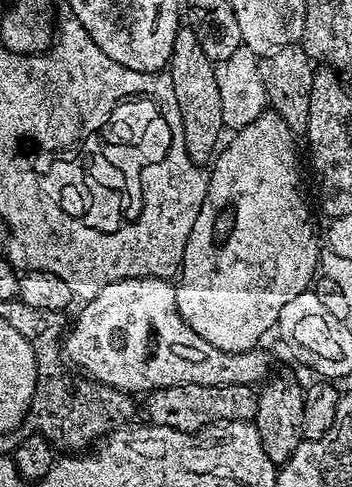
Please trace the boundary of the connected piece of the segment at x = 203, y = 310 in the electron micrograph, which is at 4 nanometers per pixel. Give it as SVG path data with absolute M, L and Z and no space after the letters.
M265 112L254 120L246 128L235 131L231 135L232 143L228 147L221 149L215 155L210 166L210 177L208 180L208 191L206 200L202 204L202 212L198 212L198 220L194 220L194 228L190 228L190 236L186 240L186 252L184 253L184 264L180 267L178 275L178 285L176 286L176 299L178 300L178 310L182 320L202 336L214 348L222 348L222 352L231 354L241 354L247 350L255 350L261 345L264 333L275 327L278 316L294 296L301 294L303 290L309 289L313 285L318 274L320 256L322 253L322 242L316 239L316 234L312 231L312 214L308 211L308 202L304 199L304 190L300 187L300 162L296 159L296 142L292 129L282 120L282 116L275 112Z

